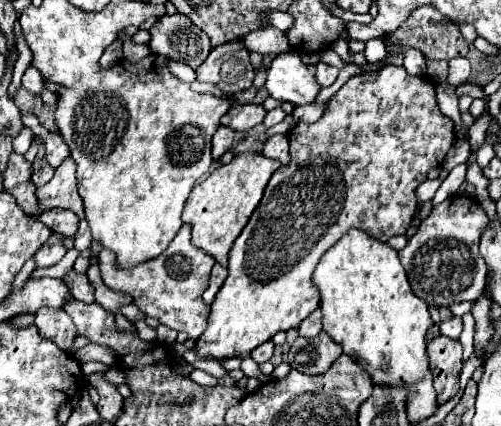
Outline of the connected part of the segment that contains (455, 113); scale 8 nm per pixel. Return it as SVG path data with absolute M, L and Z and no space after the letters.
M439 83L437 85L437 99L439 99L441 113L451 117L455 121L455 125L461 127L461 113L459 113L459 107L457 107L455 87L451 87L449 83Z

